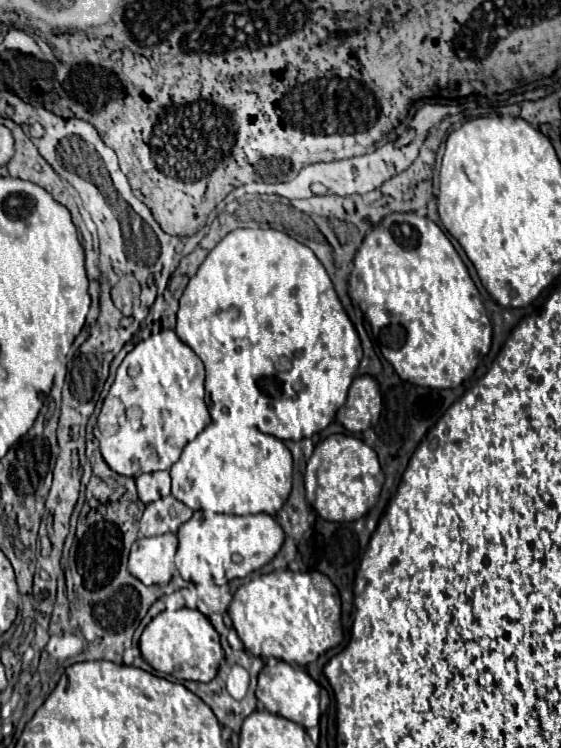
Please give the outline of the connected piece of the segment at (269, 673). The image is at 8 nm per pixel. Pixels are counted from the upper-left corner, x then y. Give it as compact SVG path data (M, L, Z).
M276 661L276 665L268 667L264 665L260 675L258 675L258 687L256 687L256 697L262 701L262 705L276 715L282 715L302 727L314 727L318 725L320 717L320 686L306 671L294 669L286 661Z

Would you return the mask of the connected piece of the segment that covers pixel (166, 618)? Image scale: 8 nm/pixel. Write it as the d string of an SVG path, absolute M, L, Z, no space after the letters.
M178 609L178 611L162 611L158 613L142 631L140 651L144 661L148 661L156 671L170 673L176 679L190 679L208 683L216 677L218 667L224 659L224 651L220 647L220 635L212 627L206 615L198 609Z

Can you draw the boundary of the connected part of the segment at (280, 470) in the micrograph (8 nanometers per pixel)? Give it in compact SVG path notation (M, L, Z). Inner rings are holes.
M232 407L232 409L220 409L220 411L218 411L218 421L212 421L211 415L210 425L208 425L194 441L190 441L190 443L182 449L180 459L178 459L178 461L172 465L172 469L170 469L170 475L172 475L172 495L174 495L178 501L182 501L184 505L188 505L188 507L192 509L193 515L196 513L196 509L202 509L204 513L232 513L232 515L268 513L268 515L274 515L274 513L278 513L278 511L282 509L282 505L286 503L286 499L288 499L288 495L290 495L292 489L292 455L290 455L290 451L286 449L286 445L284 445L280 439L258 431L256 425L252 425L252 421L250 421L242 411L238 411L238 407Z

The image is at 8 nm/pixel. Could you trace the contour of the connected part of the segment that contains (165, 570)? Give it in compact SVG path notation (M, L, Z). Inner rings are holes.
M174 533L142 537L134 543L128 559L130 573L144 585L166 585L174 573L174 553L178 539Z

